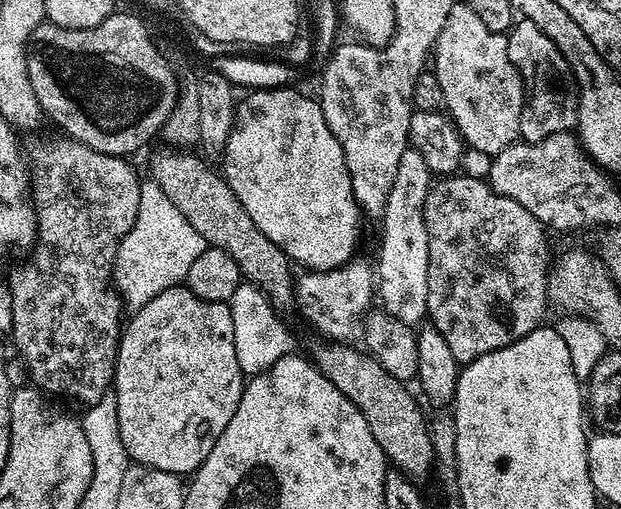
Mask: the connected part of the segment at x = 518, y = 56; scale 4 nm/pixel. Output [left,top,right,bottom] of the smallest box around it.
[506,19,579,143]

